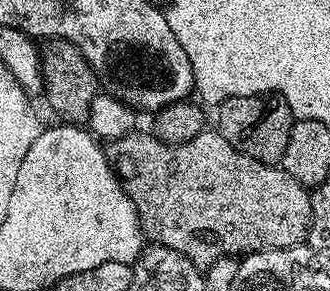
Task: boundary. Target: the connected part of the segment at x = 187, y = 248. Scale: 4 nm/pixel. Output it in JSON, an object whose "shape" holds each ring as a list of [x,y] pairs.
{"shape":[[[217,129],[202,130],[200,136],[192,136],[192,140],[175,146],[162,142],[150,132],[125,134],[123,138],[113,139],[105,152],[110,167],[136,208],[143,235],[151,243],[180,252],[199,268],[210,266],[221,258],[297,246],[310,233],[311,191],[288,176],[281,165],[261,162],[232,148]]]}

